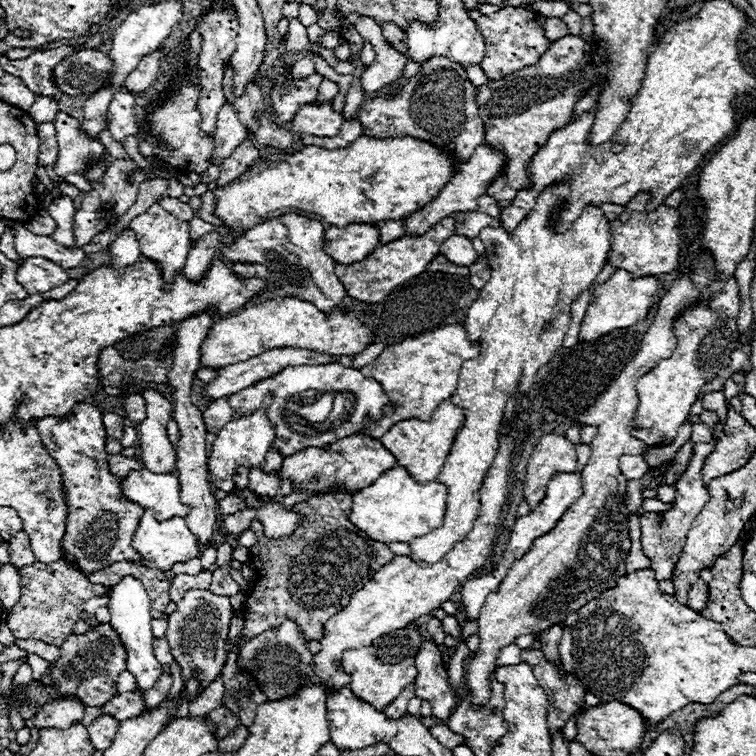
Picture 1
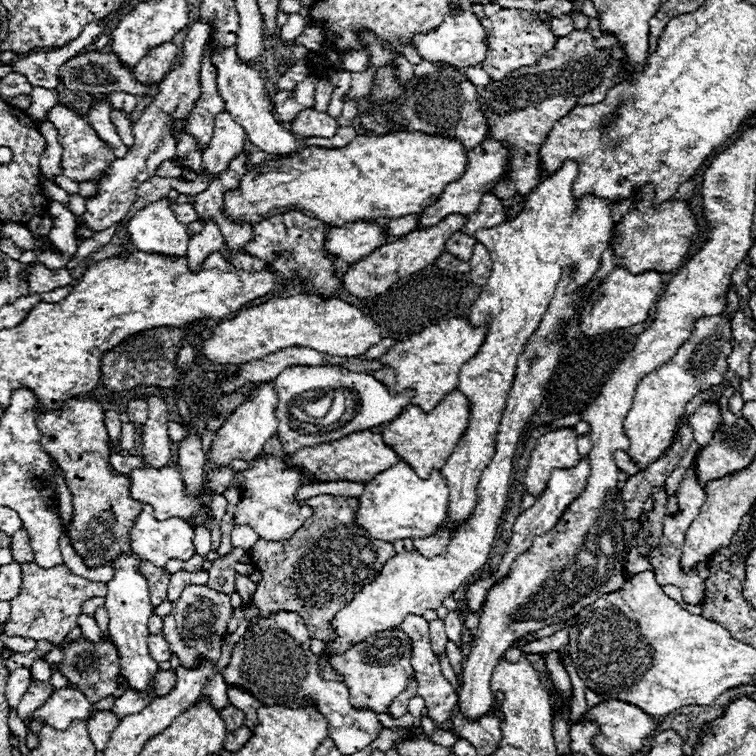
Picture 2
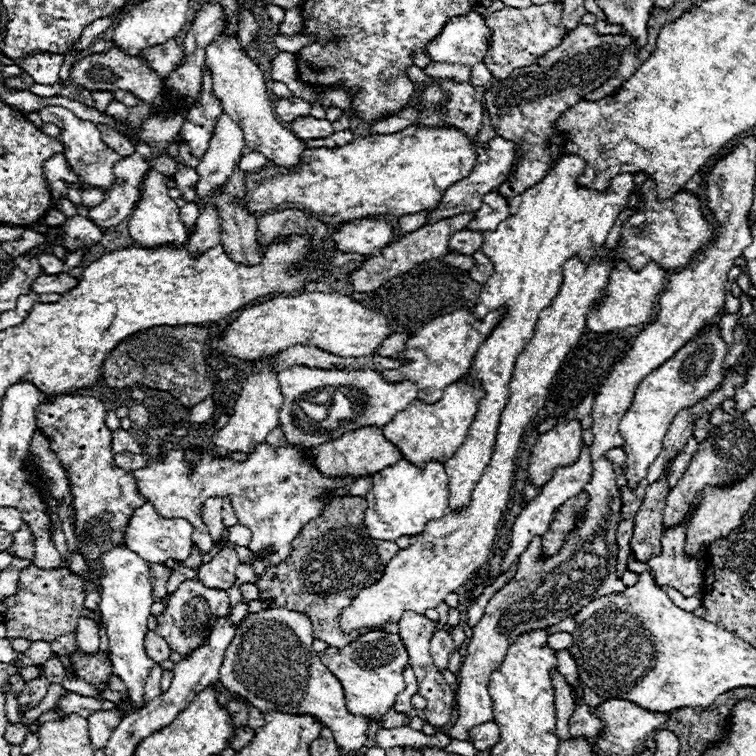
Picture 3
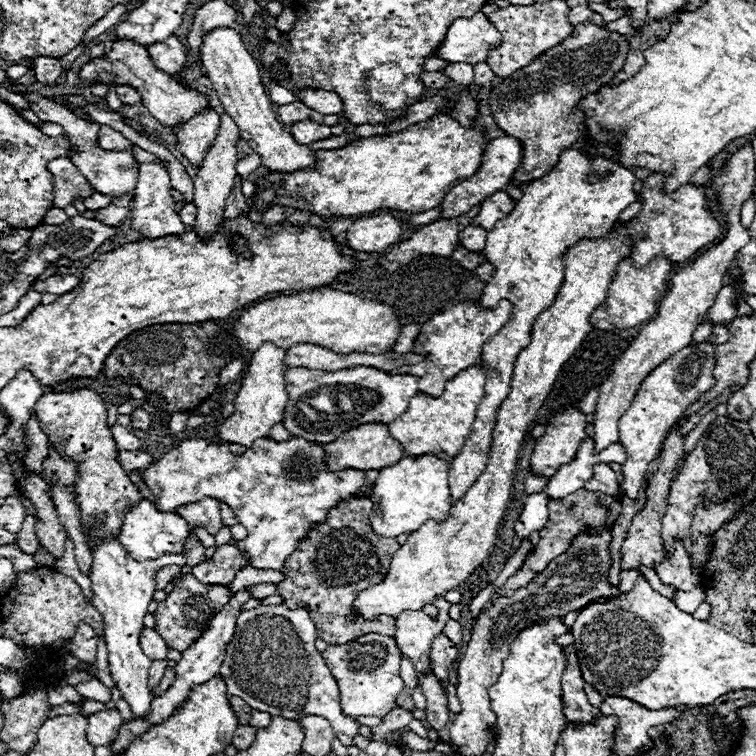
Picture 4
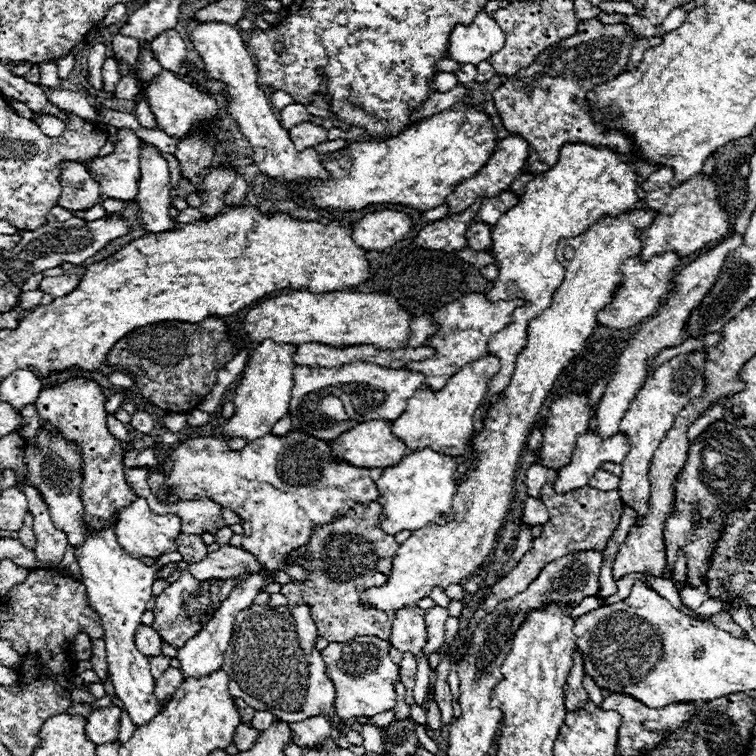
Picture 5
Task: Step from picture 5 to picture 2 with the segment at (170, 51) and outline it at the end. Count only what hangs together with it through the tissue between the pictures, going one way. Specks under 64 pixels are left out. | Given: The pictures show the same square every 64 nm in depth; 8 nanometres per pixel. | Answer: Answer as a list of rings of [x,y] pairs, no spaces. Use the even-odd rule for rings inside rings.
[[[160,44],[160,48],[152,48],[152,52],[148,52],[148,56],[144,56],[144,60],[140,60],[140,64],[136,64],[136,80],[140,82],[160,82],[170,66],[176,62],[178,56],[178,48],[174,44]]]

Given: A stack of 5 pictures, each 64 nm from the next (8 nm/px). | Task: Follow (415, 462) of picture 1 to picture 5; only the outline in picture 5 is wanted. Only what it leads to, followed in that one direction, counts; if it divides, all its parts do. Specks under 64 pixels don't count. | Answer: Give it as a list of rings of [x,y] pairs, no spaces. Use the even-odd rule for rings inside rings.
[[[488,354],[480,360],[474,360],[472,364],[466,364],[456,372],[456,376],[448,380],[448,384],[440,392],[430,390],[428,386],[418,388],[408,400],[404,414],[390,424],[392,432],[396,432],[396,436],[400,436],[404,444],[414,452],[422,448],[432,448],[440,454],[462,456],[468,448],[470,436],[474,434],[474,412],[484,402],[488,382],[498,374],[498,370],[500,360]]]

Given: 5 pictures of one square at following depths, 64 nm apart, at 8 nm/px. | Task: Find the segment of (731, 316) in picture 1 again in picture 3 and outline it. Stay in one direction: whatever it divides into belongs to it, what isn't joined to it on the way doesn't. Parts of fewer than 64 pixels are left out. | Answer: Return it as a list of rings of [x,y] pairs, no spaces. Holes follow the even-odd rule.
[[[716,328],[702,336],[688,342],[676,356],[672,356],[668,362],[664,362],[660,368],[650,372],[638,388],[632,406],[620,420],[620,434],[624,436],[624,452],[626,452],[626,464],[624,464],[624,476],[628,480],[628,488],[638,488],[638,482],[646,478],[648,466],[656,460],[656,456],[662,450],[664,434],[674,420],[674,416],[700,402],[704,396],[716,390],[716,386],[722,382],[722,364],[724,356],[728,354],[724,340],[718,336]]]

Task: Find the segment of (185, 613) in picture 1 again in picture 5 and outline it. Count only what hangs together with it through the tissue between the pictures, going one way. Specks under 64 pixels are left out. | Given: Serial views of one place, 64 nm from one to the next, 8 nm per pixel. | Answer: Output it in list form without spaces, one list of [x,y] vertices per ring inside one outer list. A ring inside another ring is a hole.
[[[188,574],[180,576],[176,582],[166,586],[166,590],[156,598],[156,608],[154,612],[154,624],[152,628],[162,636],[164,642],[168,642],[174,648],[180,648],[186,640],[190,640],[194,634],[200,632],[200,628],[214,616],[214,612],[220,608],[220,604],[228,598],[230,590],[236,586],[236,578],[232,580],[192,580]]]

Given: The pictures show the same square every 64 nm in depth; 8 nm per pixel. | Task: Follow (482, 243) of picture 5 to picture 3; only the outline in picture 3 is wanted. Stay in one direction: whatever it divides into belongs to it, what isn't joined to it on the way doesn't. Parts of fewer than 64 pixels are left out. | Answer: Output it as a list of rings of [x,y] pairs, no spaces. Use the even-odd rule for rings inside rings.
[[[464,228],[460,232],[456,232],[450,240],[450,250],[454,252],[464,252],[464,254],[474,254],[476,250],[482,248],[484,242],[484,232],[480,230],[470,230]]]

